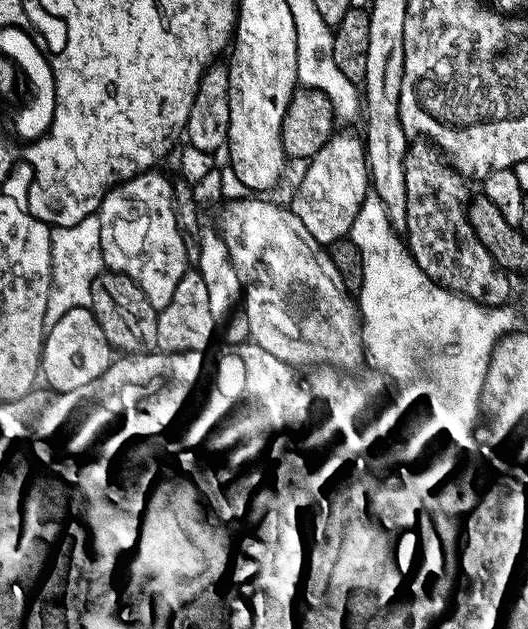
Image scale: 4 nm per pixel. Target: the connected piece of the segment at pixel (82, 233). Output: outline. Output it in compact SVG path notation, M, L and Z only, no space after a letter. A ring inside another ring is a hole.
M98 215L81 218L73 226L55 228L51 233L51 293L45 310L45 322L55 324L57 318L69 314L74 308L90 308L93 282L104 271L101 254L101 222Z

